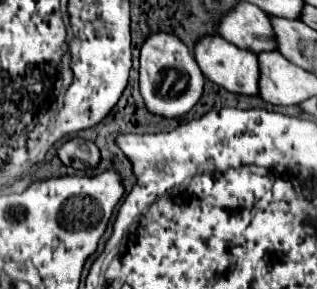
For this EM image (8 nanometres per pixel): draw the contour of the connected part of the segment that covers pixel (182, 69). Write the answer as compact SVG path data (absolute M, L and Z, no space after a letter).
M153 32L153 36L145 38L139 54L139 86L149 112L165 118L187 114L201 98L203 84L205 78L195 58L191 56L191 50L181 44L177 36L169 36L167 32Z

